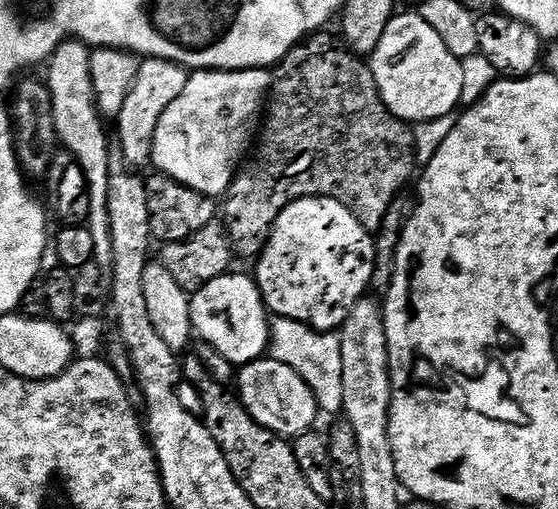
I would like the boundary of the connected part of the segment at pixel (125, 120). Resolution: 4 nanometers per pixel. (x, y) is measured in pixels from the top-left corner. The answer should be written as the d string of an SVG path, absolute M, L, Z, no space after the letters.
M144 58L139 64L137 81L133 81L133 89L129 89L129 97L125 97L125 105L117 117L119 123L119 147L123 160L132 168L143 169L146 163L152 162L153 141L157 133L157 125L161 121L161 113L181 97L181 89L185 89L189 78L188 68L180 63L170 63L164 59Z

